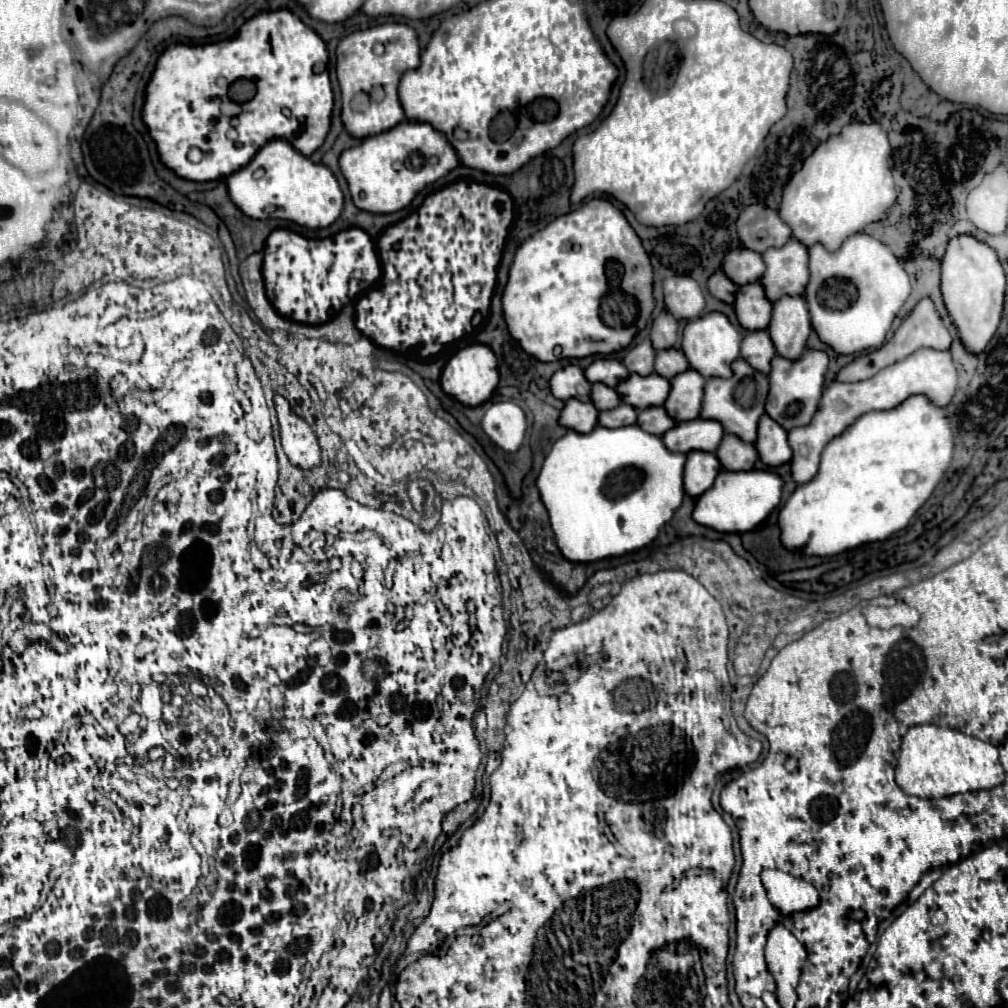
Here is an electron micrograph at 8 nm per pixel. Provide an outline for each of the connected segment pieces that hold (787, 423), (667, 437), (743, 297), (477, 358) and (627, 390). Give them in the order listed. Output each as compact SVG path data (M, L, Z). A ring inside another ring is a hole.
M805 349L805 353L799 359L785 359L781 355L775 355L771 361L771 373L769 373L769 401L767 401L767 415L773 417L783 429L793 429L801 425L809 425L813 419L821 393L825 383L825 373L829 367L829 355L819 349Z
M697 419L697 421L677 423L673 429L669 429L669 433L663 435L663 441L667 449L679 451L679 453L689 453L693 449L715 451L723 435L725 435L725 429L719 421Z
M759 281L739 287L735 299L735 313L745 329L767 329L771 321L771 307L773 305L765 295L765 287Z
M473 343L473 345L467 345L465 349L461 349L459 353L455 353L445 369L443 369L443 375L441 375L441 387L447 395L459 399L463 405L469 405L469 407L477 407L481 403L485 403L491 393L495 391L499 383L499 371L497 371L497 359L495 359L495 353L483 345L483 343Z
M631 373L615 389L621 395L621 401L633 405L635 409L645 409L645 407L653 407L653 405L663 405L669 395L671 383L669 383L669 379L665 379L657 373L651 373L647 377Z

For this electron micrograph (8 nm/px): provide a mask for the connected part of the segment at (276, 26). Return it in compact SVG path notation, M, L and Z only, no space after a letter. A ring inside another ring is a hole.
M289 9L259 13L247 19L239 33L223 43L199 47L179 43L169 47L157 61L153 77L147 85L143 107L143 121L149 127L153 141L157 143L157 151L163 163L183 179L213 181L229 177L231 173L245 167L253 155L275 137L287 139L297 151L309 157L323 143L331 127L333 91L325 69L327 59L329 57L323 39ZM239 77L251 77L251 81L257 85L257 95L251 101L241 103L241 111L237 115L221 115L219 95L227 95L227 87ZM191 147L199 147L203 151L203 159L199 163L191 163L187 159L187 151Z

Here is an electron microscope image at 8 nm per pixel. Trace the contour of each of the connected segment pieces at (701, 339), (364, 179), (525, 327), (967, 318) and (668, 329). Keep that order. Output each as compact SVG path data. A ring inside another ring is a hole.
M711 311L685 325L681 347L683 347L683 353L689 357L691 367L697 369L703 377L729 377L731 363L739 357L741 339L743 339L741 333L733 327L727 315L719 311Z
M401 121L393 129L367 137L359 145L345 149L339 165L347 177L353 203L359 209L371 213L395 213L407 207L425 185L435 183L439 177L455 169L459 165L459 155L447 137L429 123Z
M591 199L587 205L579 207L577 211L571 211L563 217L557 217L555 221L551 221L545 229L537 231L535 235L531 235L515 253L515 263L511 265L509 271L509 281L507 287L503 291L503 315L509 327L509 333L519 341L519 345L523 347L523 351L527 351L529 355L537 357L539 361L557 361L557 359L581 359L587 355L609 355L615 351L621 351L625 347L631 345L633 337L637 335L637 317L641 313L649 313L655 307L655 299L653 299L653 269L651 269L651 261L649 255L645 253L641 239L637 237L637 233L633 231L633 227L629 225L629 221L625 219L625 215L613 207L609 201L605 199Z
M973 235L953 237L941 263L941 293L945 307L959 329L963 345L971 353L981 353L999 327L1005 299L1005 271L997 253Z
M663 311L653 321L653 327L651 327L653 347L655 349L669 349L669 347L673 347L675 341L677 341L677 329L679 329L677 319L669 311Z

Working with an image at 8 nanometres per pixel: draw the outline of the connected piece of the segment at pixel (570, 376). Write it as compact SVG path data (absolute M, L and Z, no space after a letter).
M565 365L551 377L551 393L563 401L571 397L579 401L589 401L591 383L585 379L583 369L579 369L577 365Z

